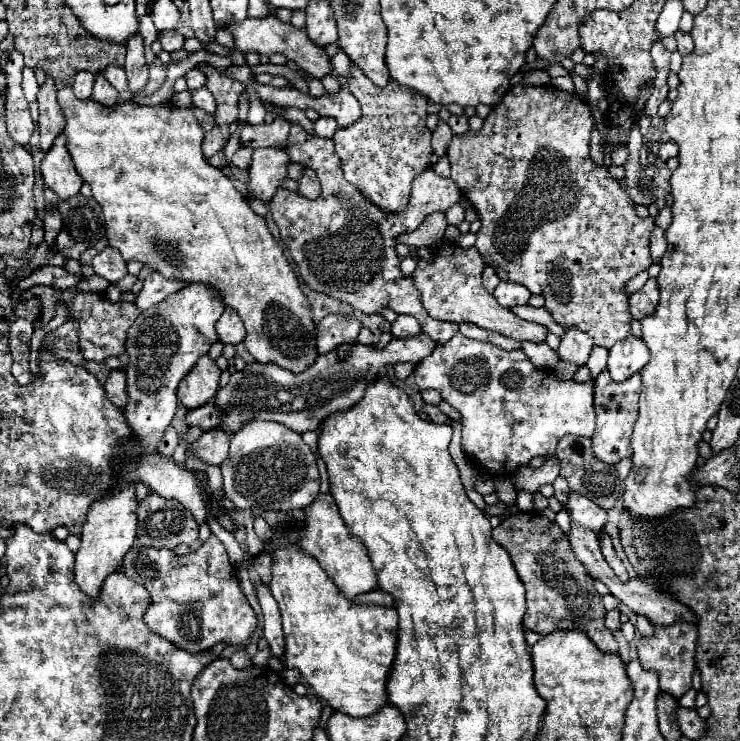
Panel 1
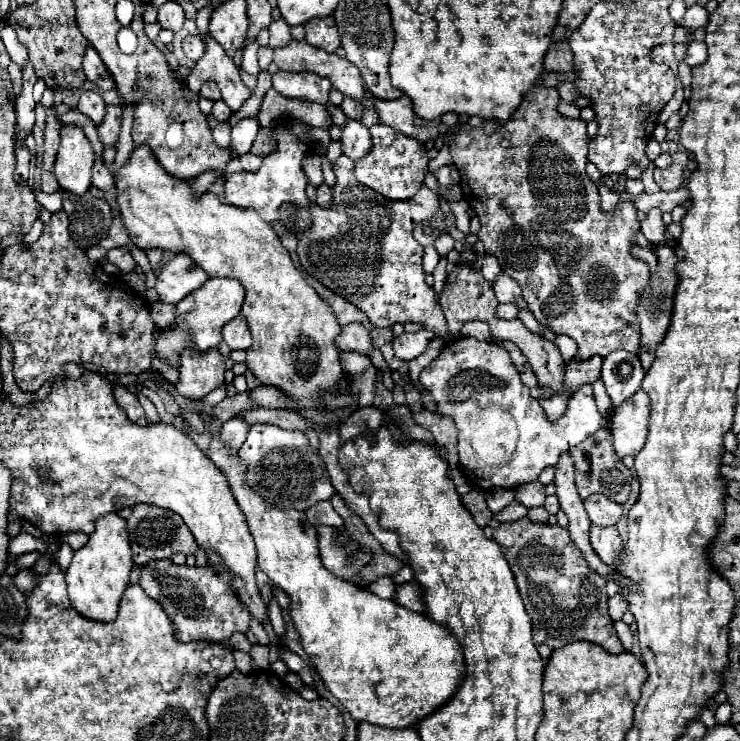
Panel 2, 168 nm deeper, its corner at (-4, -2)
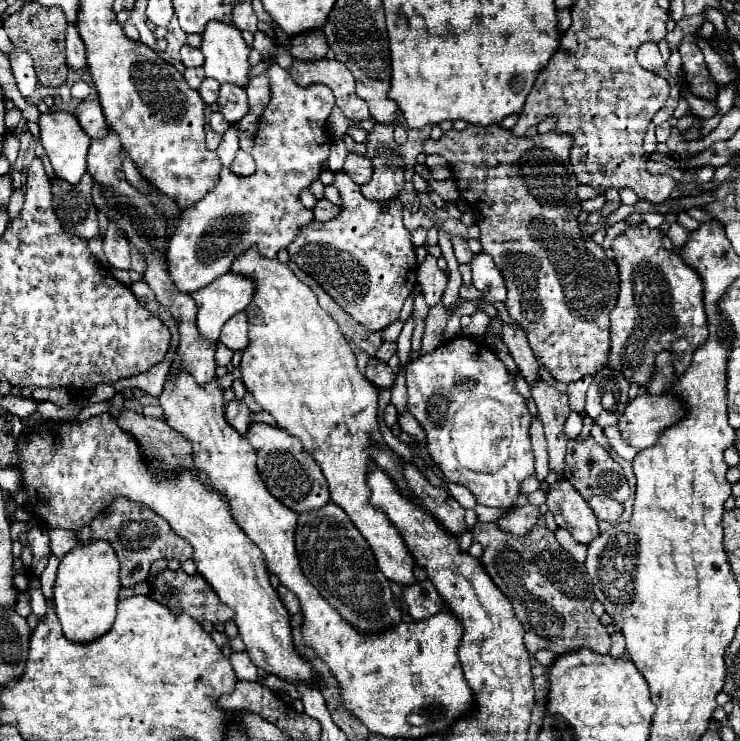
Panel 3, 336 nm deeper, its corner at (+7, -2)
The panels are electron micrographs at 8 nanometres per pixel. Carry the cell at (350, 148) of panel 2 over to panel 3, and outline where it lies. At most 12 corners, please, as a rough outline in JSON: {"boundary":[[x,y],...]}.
{"boundary":[[349,154],[345,174],[355,184],[369,182],[373,174],[367,156]]}

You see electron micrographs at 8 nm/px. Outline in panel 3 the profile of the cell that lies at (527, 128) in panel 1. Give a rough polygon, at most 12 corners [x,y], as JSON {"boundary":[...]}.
{"boundary":[[567,134],[427,140],[557,382],[609,360],[617,264]]}

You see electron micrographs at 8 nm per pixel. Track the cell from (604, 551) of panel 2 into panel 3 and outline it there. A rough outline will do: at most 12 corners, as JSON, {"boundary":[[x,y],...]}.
{"boundary":[[567,478],[549,490],[557,526],[589,544],[599,526]]}

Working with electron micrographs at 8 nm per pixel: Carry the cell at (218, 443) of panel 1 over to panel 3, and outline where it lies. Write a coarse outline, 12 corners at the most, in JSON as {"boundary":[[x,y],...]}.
{"boundary":[[243,400],[225,406],[229,424],[245,434],[251,426],[251,410]]}

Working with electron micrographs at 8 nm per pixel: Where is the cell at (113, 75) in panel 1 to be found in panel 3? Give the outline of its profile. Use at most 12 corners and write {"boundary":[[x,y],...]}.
{"boundary":[[69,24],[65,34],[67,62],[85,70],[85,44],[77,26]]}

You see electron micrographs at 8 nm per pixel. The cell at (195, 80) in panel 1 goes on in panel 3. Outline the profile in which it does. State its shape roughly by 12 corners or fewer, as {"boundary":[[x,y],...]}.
{"boundary":[[205,78],[199,94],[207,104],[219,98],[217,80]]}

